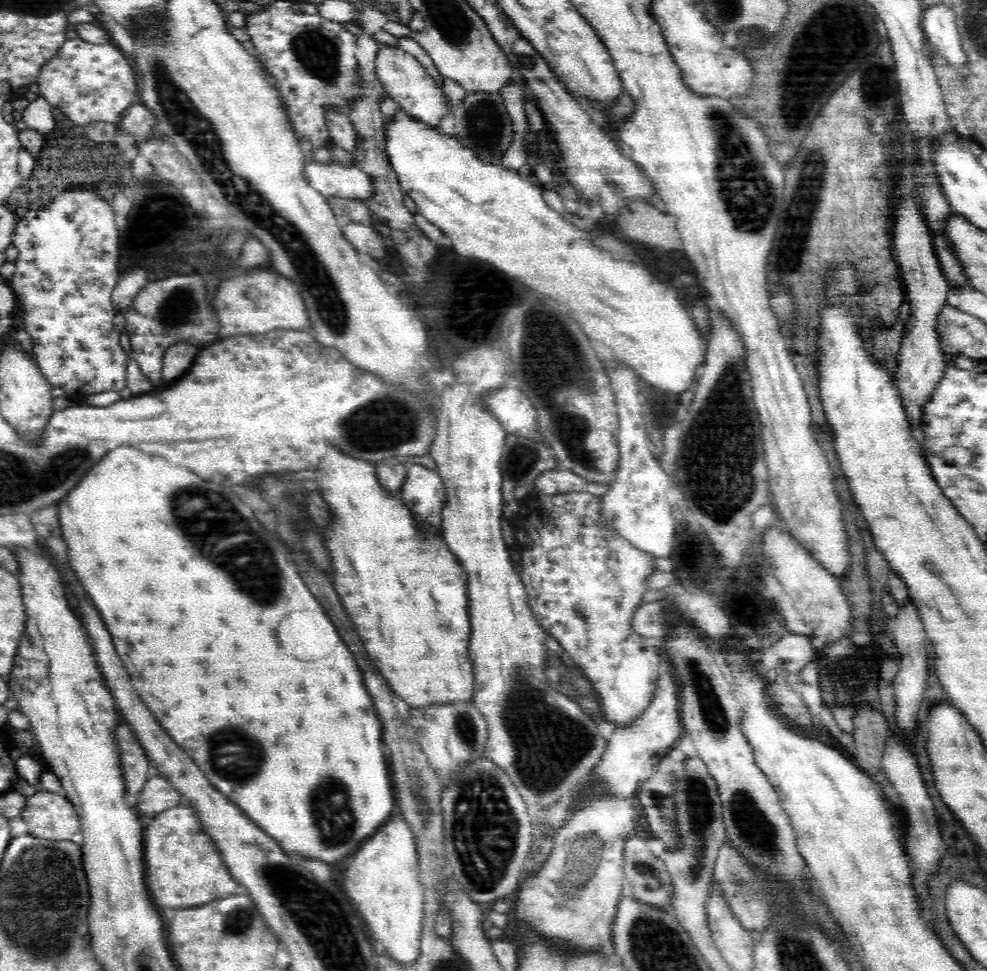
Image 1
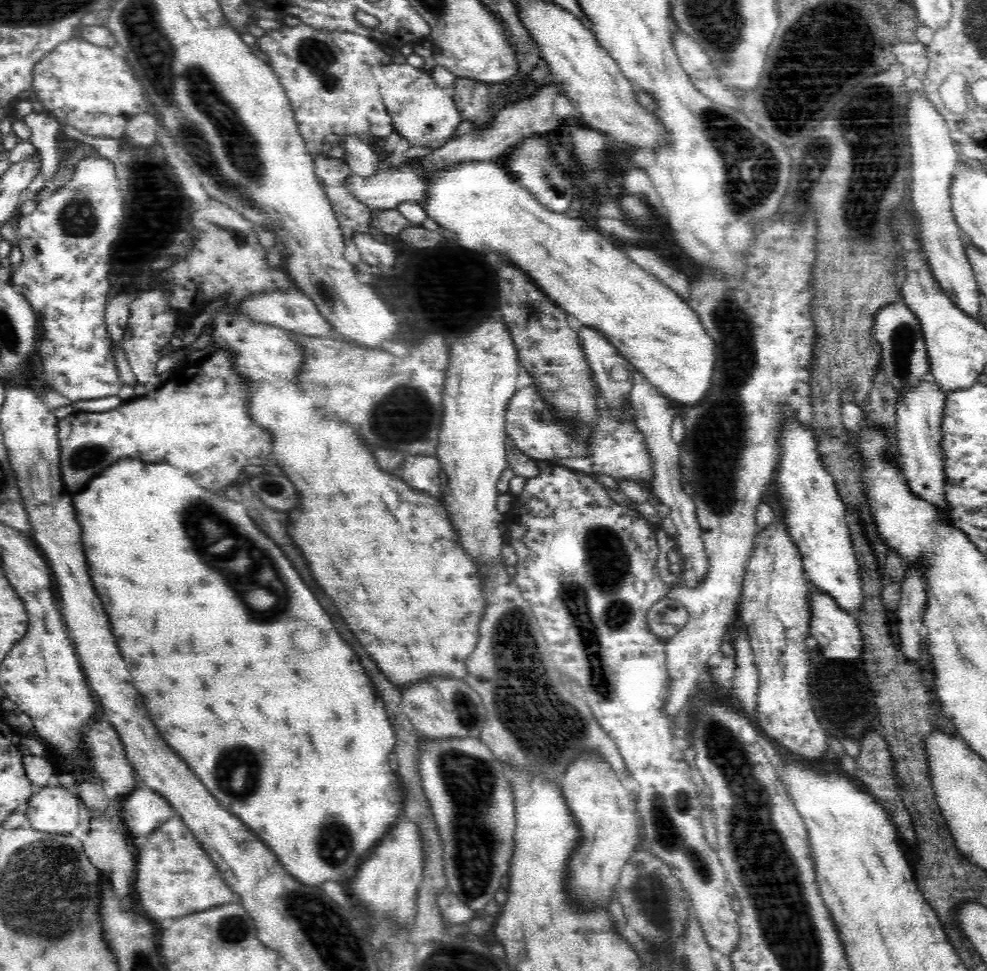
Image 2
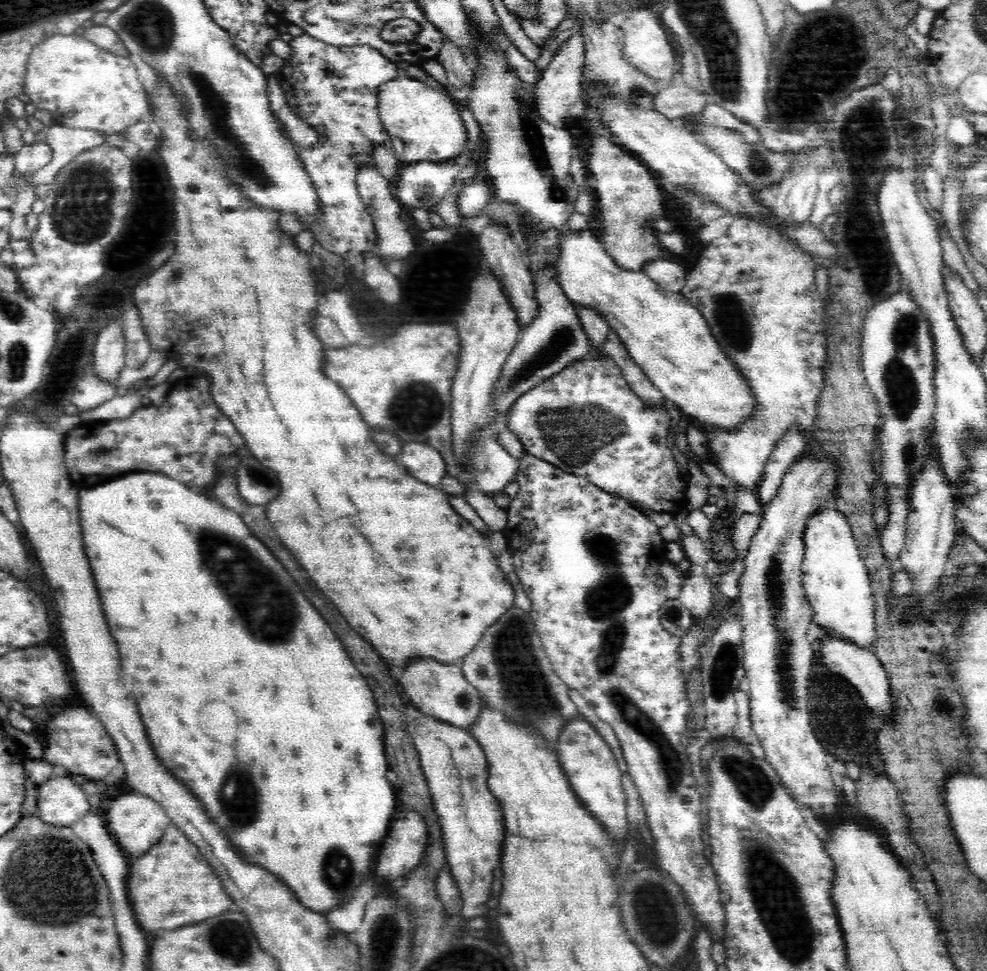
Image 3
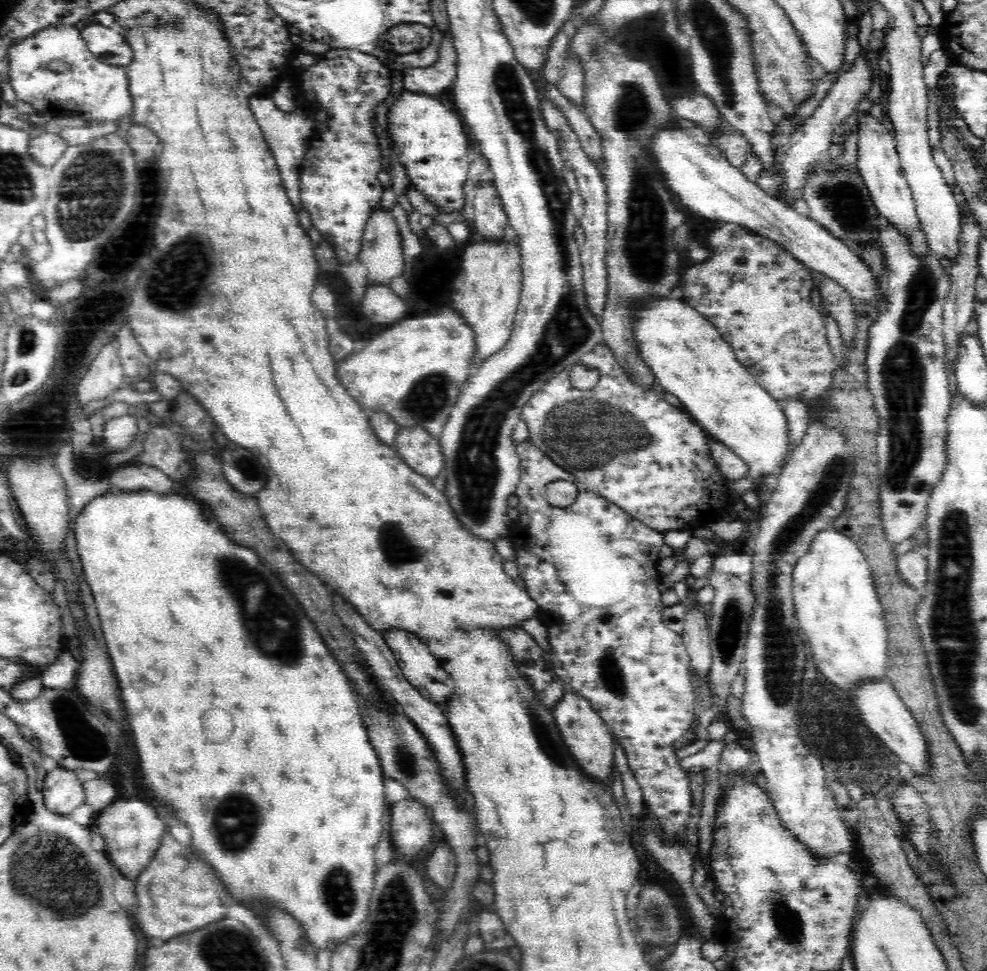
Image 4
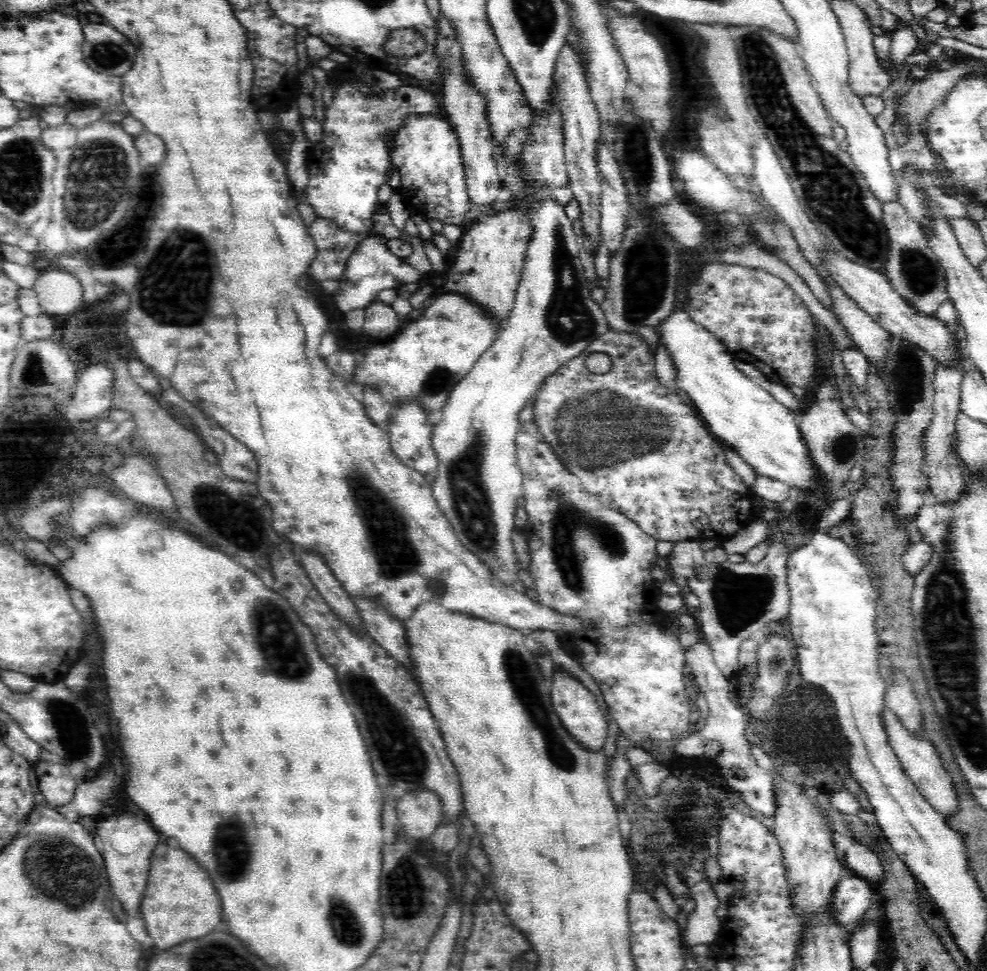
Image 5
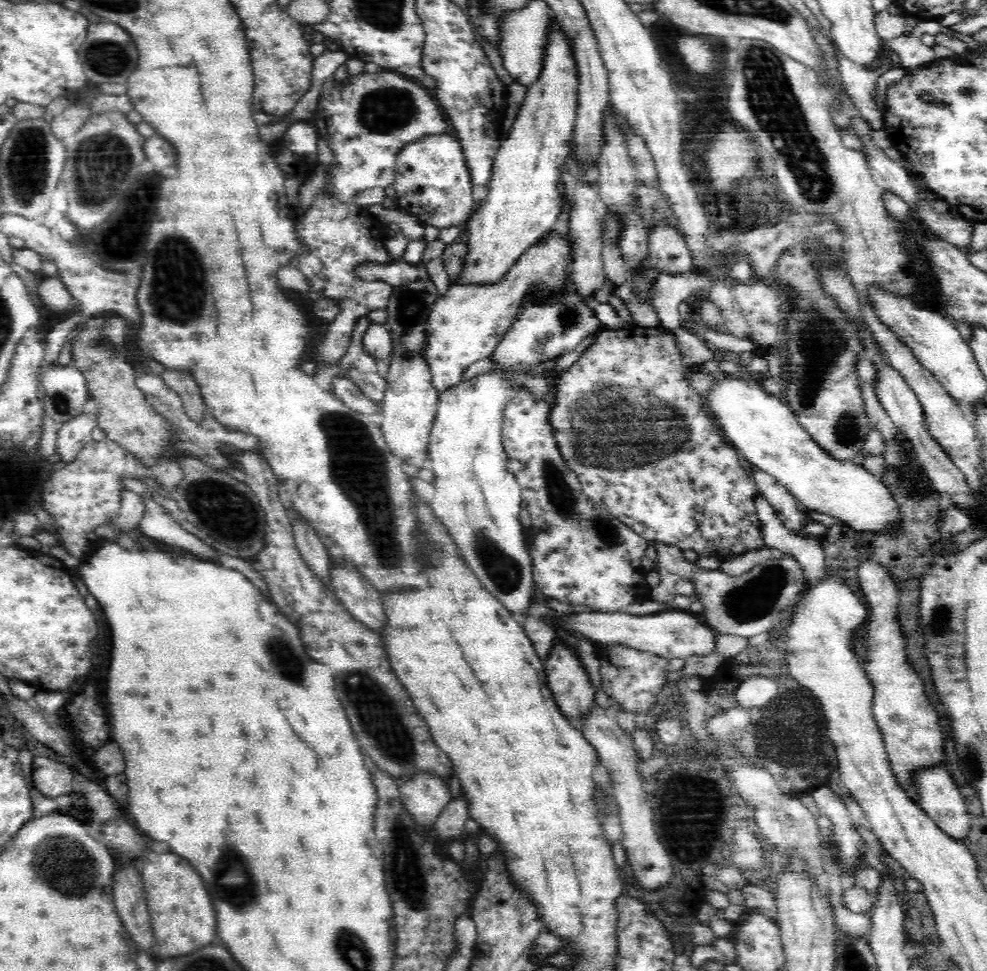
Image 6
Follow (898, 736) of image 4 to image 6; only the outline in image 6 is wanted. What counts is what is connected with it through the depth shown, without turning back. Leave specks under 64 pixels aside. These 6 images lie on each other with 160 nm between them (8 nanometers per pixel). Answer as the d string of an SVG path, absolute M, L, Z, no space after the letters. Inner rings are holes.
M924 768L914 780L922 810L932 818L937 828L960 841L970 828L970 815L958 786L946 769Z

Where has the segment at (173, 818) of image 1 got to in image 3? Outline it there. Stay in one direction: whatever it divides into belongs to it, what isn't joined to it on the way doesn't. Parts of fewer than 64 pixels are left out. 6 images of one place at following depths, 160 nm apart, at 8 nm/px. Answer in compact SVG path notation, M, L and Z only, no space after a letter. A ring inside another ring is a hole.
M170 825L160 840L146 854L130 863L128 880L128 902L136 920L146 930L174 930L198 920L212 918L222 912L238 910L237 904L225 891L219 877L212 872L200 850L178 828Z

